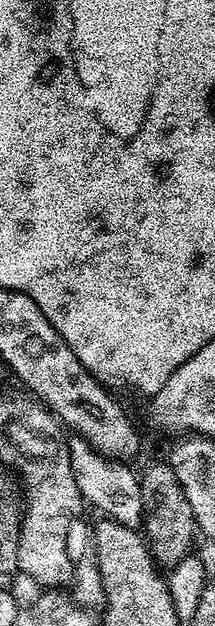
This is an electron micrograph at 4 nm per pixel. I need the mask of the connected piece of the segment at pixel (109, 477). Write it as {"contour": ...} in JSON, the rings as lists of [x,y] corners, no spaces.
{"contour":[[[83,437],[69,438],[72,475],[76,475],[76,487],[87,506],[95,505],[109,520],[119,521],[129,529],[138,529],[142,524],[142,500],[140,499],[140,477],[133,473],[129,464],[112,461],[97,453]]]}

